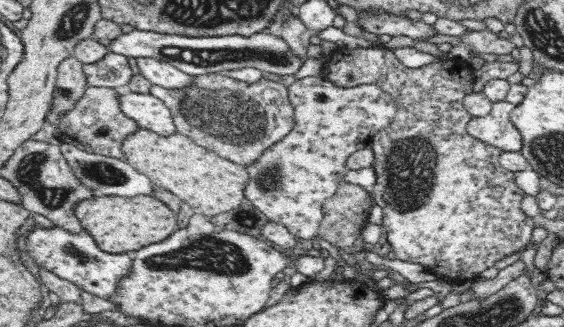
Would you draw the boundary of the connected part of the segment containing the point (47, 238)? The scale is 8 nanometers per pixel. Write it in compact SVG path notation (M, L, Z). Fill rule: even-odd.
M36 224L32 231L26 233L26 252L39 268L46 267L58 277L74 283L81 291L96 294L102 299L115 293L119 278L127 275L133 265L134 254L104 252L87 231L72 235L60 227L46 230Z

